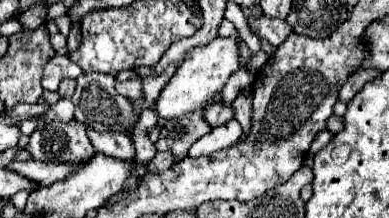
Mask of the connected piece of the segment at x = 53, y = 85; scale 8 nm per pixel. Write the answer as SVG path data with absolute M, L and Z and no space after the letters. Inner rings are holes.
M55 55L55 57L45 65L43 89L47 89L47 91L57 91L57 85L61 83L61 79L65 79L65 77L77 79L81 73L83 73L81 67L79 67L77 63L73 63L67 55Z

